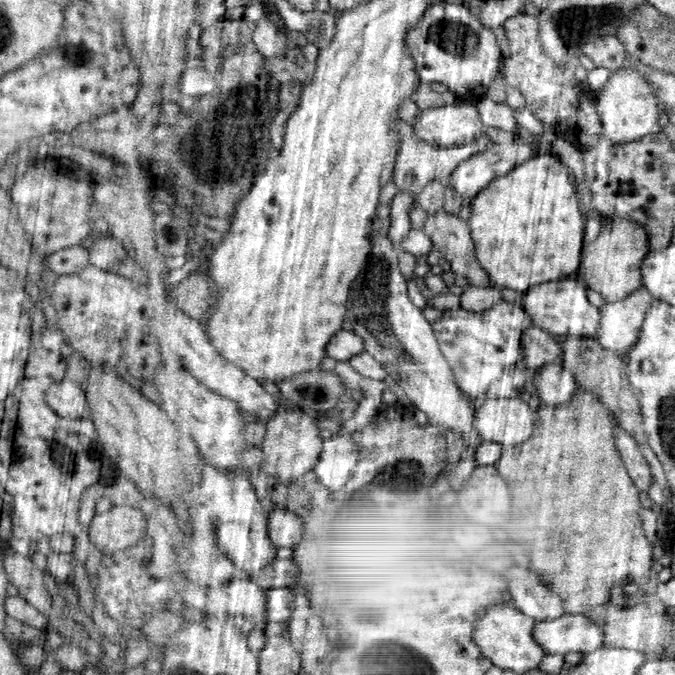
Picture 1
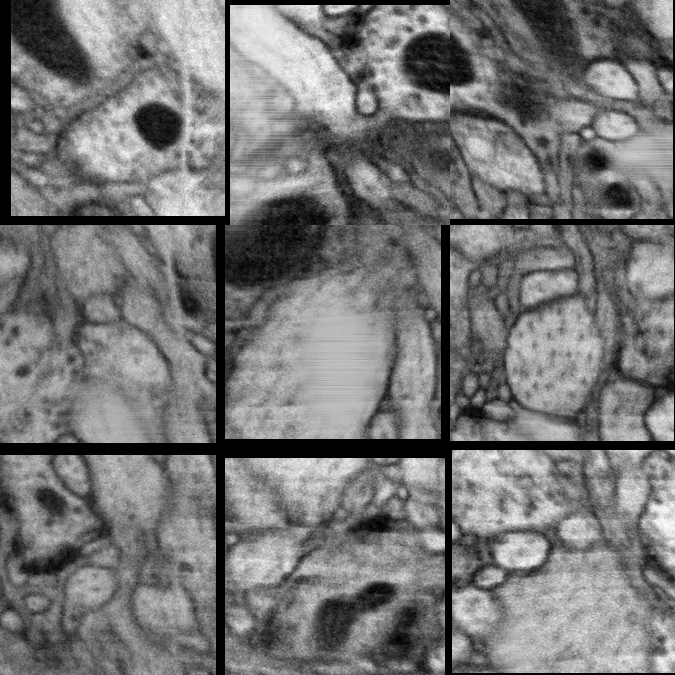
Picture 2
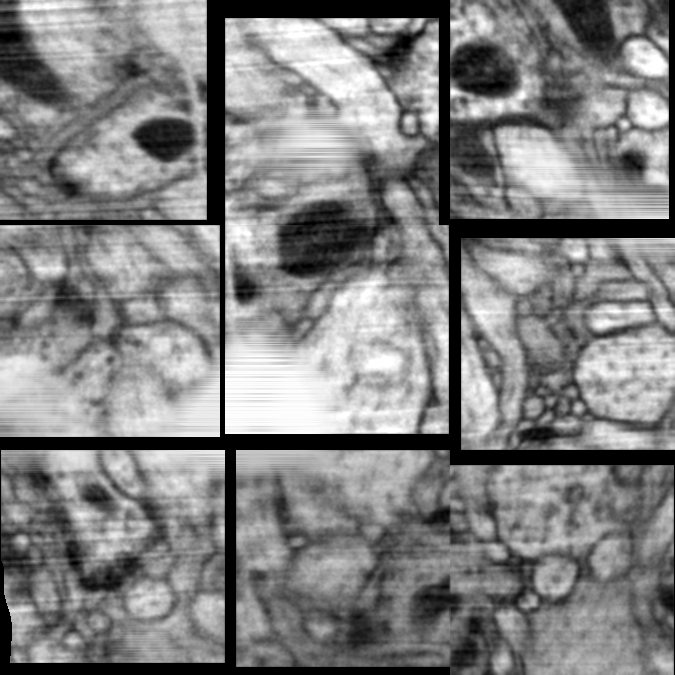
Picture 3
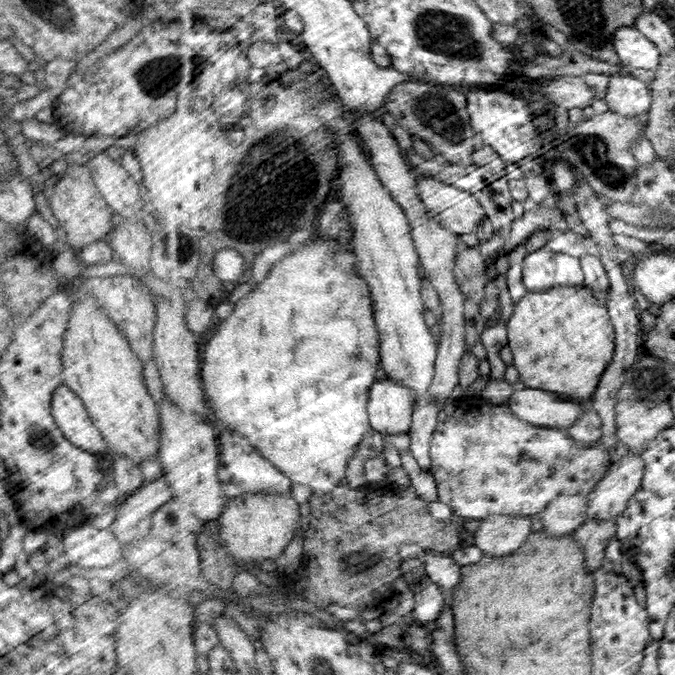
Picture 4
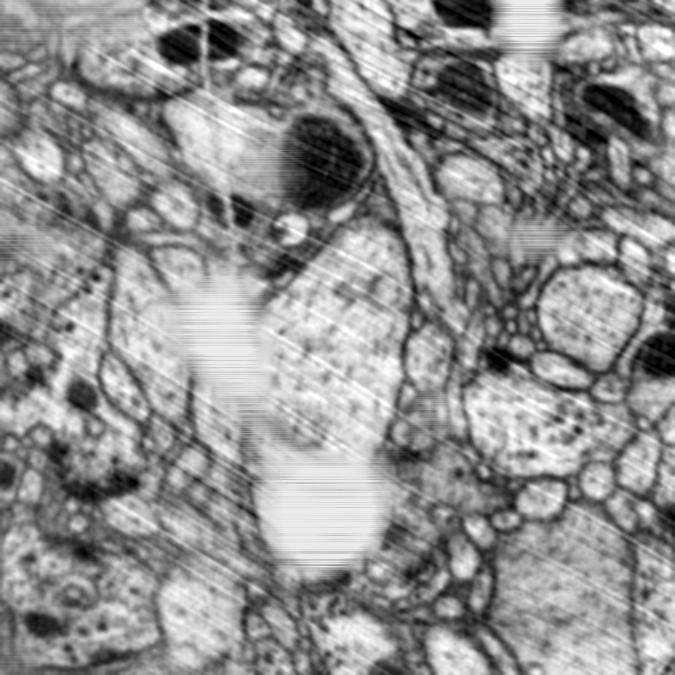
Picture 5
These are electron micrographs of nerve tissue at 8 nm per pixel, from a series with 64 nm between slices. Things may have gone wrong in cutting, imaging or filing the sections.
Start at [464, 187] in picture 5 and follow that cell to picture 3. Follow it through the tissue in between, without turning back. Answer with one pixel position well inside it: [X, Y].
[520, 273]

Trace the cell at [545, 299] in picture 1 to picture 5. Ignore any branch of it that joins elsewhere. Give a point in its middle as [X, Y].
[560, 371]

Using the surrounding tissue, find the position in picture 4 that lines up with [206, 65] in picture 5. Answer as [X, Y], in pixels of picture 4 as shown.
[186, 93]

